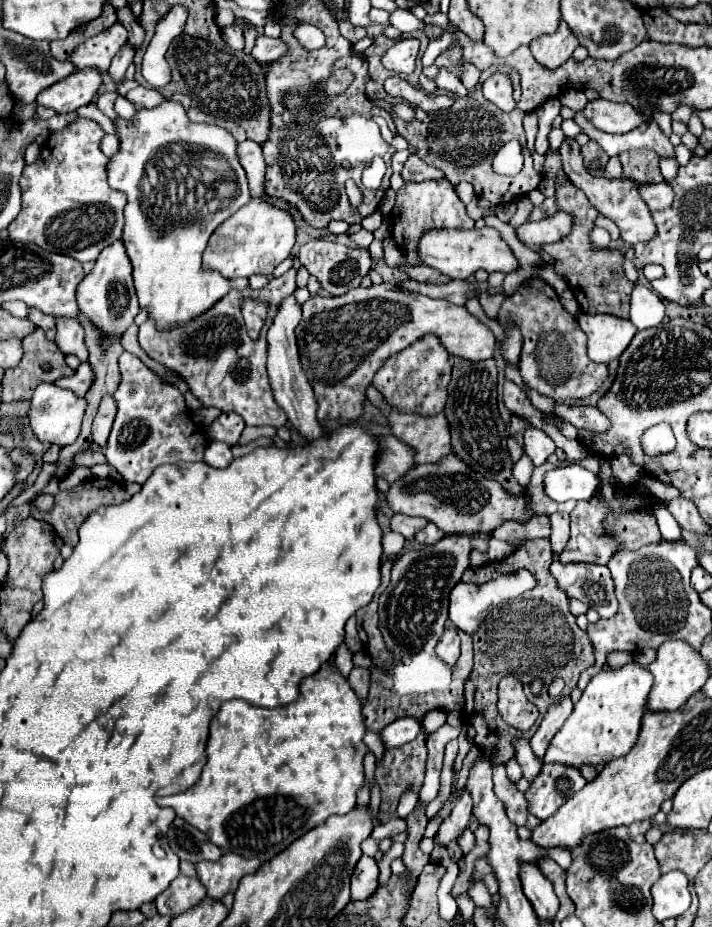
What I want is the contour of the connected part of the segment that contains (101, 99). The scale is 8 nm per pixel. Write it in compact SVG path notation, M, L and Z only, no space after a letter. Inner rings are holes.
M104 92L104 94L100 94L97 100L97 107L108 116L108 118L116 118L116 112L112 110L112 106L114 106L114 100L116 100L116 92Z

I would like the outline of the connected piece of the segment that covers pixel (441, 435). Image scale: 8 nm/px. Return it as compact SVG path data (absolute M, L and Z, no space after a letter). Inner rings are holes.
M392 412L388 420L390 432L414 450L414 464L434 464L452 452L444 414L424 420L422 416L400 416Z

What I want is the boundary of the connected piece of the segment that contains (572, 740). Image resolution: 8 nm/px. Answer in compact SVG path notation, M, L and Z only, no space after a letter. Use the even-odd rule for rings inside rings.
M636 662L596 674L582 692L582 698L574 704L574 712L568 716L560 732L550 740L542 762L580 768L584 764L600 766L614 758L626 756L636 744L640 720L644 716L644 700L648 698L650 688L650 672Z

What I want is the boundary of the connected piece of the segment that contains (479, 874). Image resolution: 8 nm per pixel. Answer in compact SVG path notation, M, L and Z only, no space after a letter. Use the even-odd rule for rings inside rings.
M478 858L476 862L474 862L474 872L472 872L472 880L480 880L480 878L484 878L486 874L490 874L492 872L492 868L490 868L490 864L486 862L486 858Z

